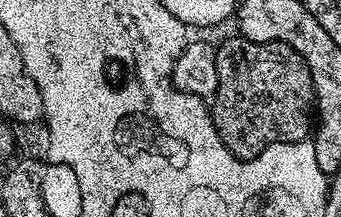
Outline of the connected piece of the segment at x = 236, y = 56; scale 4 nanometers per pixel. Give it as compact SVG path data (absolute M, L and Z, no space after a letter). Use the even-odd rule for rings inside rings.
M233 35L215 46L218 87L210 98L212 122L225 147L240 161L249 161L274 143L309 140L314 129L316 88L310 67L286 43L250 41Z

